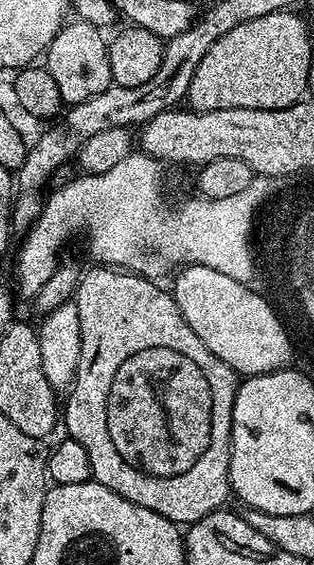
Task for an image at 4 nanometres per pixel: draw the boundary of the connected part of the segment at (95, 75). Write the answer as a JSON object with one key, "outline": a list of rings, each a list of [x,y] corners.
{"outline":[[[74,19],[57,31],[44,53],[44,67],[48,68],[51,78],[55,78],[59,94],[66,105],[72,106],[92,98],[94,94],[103,94],[103,90],[107,90],[113,84],[109,45],[106,37],[101,36],[104,36],[102,29]]]}

